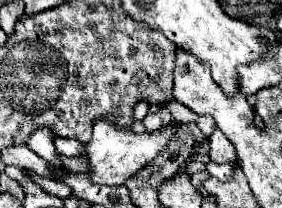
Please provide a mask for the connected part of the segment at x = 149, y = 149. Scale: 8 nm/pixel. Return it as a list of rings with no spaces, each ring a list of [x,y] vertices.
[[[98,119],[92,127],[92,137],[88,143],[84,143],[84,151],[80,153],[88,161],[88,177],[92,183],[98,185],[124,185],[126,179],[130,179],[136,171],[140,171],[148,161],[152,161],[162,149],[166,149],[168,141],[172,139],[174,127],[166,125],[154,133],[134,133],[134,131],[122,131],[114,127],[112,123]]]

